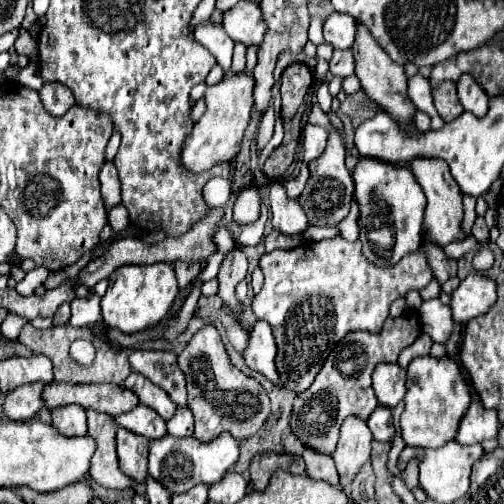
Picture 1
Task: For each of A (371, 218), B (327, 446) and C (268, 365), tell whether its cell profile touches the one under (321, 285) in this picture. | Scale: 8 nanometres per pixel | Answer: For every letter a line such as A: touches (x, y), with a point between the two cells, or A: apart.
A: touches (379, 266)
B: touches (335, 346)
C: touches (276, 350)

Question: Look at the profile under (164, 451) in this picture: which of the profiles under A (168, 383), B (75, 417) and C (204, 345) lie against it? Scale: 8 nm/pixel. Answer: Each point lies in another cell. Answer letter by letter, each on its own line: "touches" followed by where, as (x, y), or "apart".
A: apart
B: apart
C: touches (216, 437)

